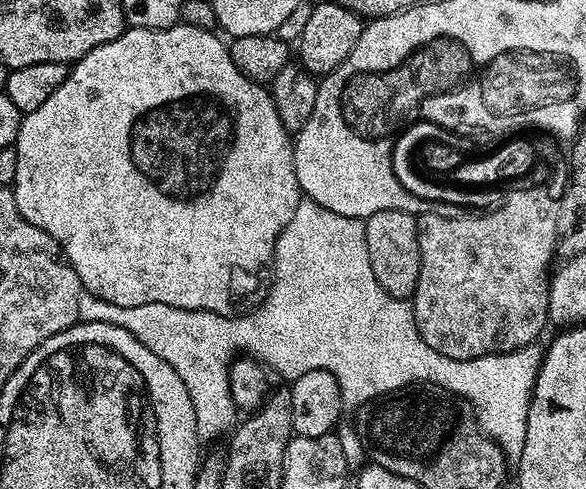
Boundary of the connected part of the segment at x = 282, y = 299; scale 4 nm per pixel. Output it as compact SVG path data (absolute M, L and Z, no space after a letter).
M300 201L297 212L293 212L293 220L289 220L285 232L277 238L273 277L267 296L249 314L230 318L217 312L173 308L173 304L137 304L133 308L121 308L121 304L109 304L109 300L85 292L77 300L79 322L108 322L125 328L125 332L137 336L149 352L161 356L161 360L181 376L181 384L189 388L189 400L193 400L197 432L203 444L223 433L226 435L236 425L237 411L229 392L229 368L237 356L243 355L259 359L286 380L300 378L305 372L314 370L329 372L337 380L343 405L347 408L374 403L384 394L394 394L412 384L440 386L470 402L481 428L499 443L508 463L519 463L521 452L525 452L531 394L535 391L539 367L543 365L544 347L539 342L530 342L525 348L508 354L490 354L473 360L453 360L429 348L429 344L421 340L412 303L389 296L377 282L377 276L373 276L363 223L362 218L337 216L337 212L329 212L329 208L321 208L315 202Z

